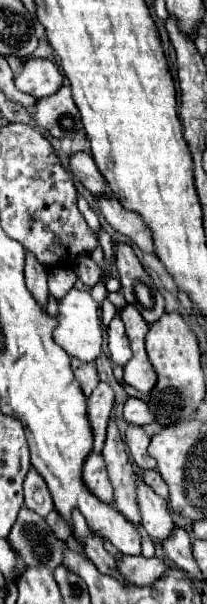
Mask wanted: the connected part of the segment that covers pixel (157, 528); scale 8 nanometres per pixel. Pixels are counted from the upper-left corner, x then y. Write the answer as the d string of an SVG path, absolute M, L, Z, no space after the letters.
M136 477L136 485L138 485L138 505L140 505L144 529L148 531L148 535L154 541L166 541L176 527L176 523L170 515L170 509L168 509L168 501L158 497L142 481L142 477Z

